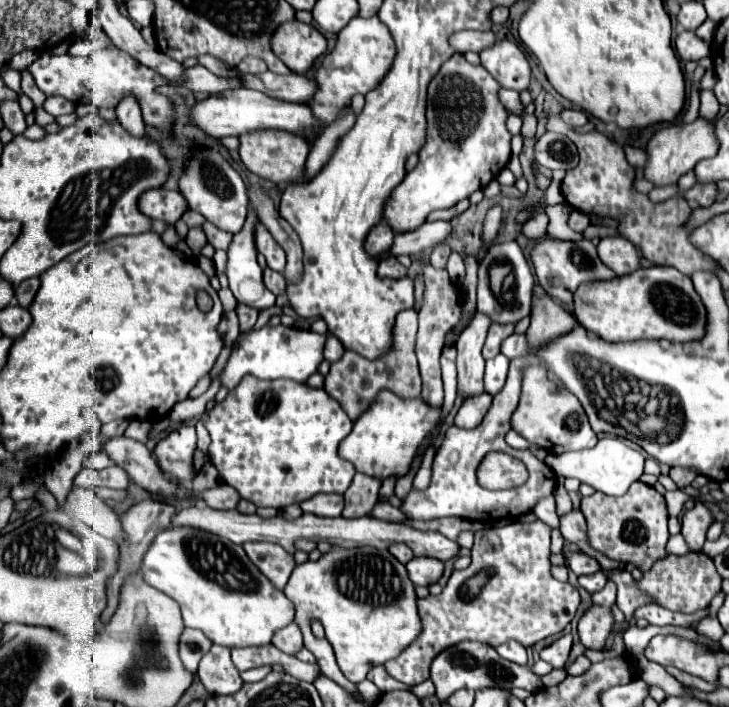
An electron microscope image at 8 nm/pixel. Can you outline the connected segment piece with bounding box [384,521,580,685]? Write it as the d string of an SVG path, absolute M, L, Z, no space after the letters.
M542 521L534 523L508 523L500 527L490 527L476 531L476 541L472 547L472 563L464 571L452 571L444 591L440 595L428 595L418 599L418 613L422 619L422 633L398 655L384 664L390 677L406 683L418 685L430 677L430 661L442 649L472 639L480 643L490 643L492 647L504 641L520 641L530 647L548 635L560 633L574 617L580 603L578 591L570 583L560 583L550 573L550 527Z

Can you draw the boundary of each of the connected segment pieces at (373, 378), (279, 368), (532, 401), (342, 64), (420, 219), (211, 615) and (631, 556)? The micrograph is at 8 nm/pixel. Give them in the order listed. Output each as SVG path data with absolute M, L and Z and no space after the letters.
M406 309L398 313L394 331L392 331L392 349L386 351L386 355L376 357L374 361L358 355L356 351L344 351L342 359L330 365L330 373L326 375L324 391L334 397L342 409L348 413L348 417L354 421L368 405L374 401L376 393L380 389L390 389L392 393L400 397L418 397L422 389L420 373L418 373L418 363L416 363L416 353L414 353L414 341L416 341L416 329L418 329L418 319L416 319L416 309Z
M264 325L262 329L248 329L240 333L238 347L232 351L224 371L220 373L220 385L232 391L246 375L258 379L292 379L296 383L306 383L306 379L316 373L322 357L326 335L318 335L298 327L284 325Z
M542 367L526 369L520 405L512 415L512 429L520 433L528 443L536 443L550 453L580 451L598 443L598 437L592 431L580 401L568 389L556 389L556 385L546 379L546 371Z
M354 17L338 33L334 51L324 59L322 67L316 71L318 93L308 103L312 107L312 113L322 121L326 121L326 125L330 125L338 117L342 107L348 105L356 93L366 95L378 85L380 77L384 77L386 69L390 69L392 57L394 57L394 41L386 25L382 25L378 17L368 17L368 19Z
M454 53L434 75L428 85L428 103L426 103L426 121L428 121L428 135L426 143L420 149L418 165L406 173L404 181L394 189L384 219L386 223L398 231L410 231L422 225L428 213L436 209L452 209L456 203L468 199L474 191L484 189L510 161L510 131L506 129L508 111L498 99L498 81L482 65L470 65L462 53Z
M168 527L160 531L152 545L148 547L142 559L142 577L148 585L170 595L178 601L182 611L182 621L186 627L200 629L212 643L224 647L250 647L250 645L268 645L272 633L280 627L286 627L294 619L294 605L278 591L246 557L240 545L226 541L218 535L206 533L194 527Z
M636 481L622 497L610 497L596 491L590 497L582 497L580 509L586 517L588 543L594 551L600 551L614 561L632 563L642 573L650 571L662 557L668 557L668 511L664 497L654 487Z

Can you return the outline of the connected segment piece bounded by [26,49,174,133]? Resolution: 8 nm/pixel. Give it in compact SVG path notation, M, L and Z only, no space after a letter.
M106 49L102 53L92 53L88 57L40 53L40 56L26 70L33 76L38 89L44 91L48 97L60 95L72 103L92 105L92 111L98 111L102 107L116 109L124 95L134 95L134 99L142 109L144 123L162 129L164 133L168 133L170 125L174 123L174 103L166 95L160 95L156 91L156 87L164 85L164 79L152 69L138 65L134 57L118 49Z

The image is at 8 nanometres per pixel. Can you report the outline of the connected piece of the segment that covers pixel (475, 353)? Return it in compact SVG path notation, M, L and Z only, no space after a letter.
M476 313L470 325L460 335L460 347L456 357L458 367L458 391L468 395L482 393L482 377L484 377L484 357L482 357L482 345L486 341L486 333L490 329L492 321L486 317L486 313Z

